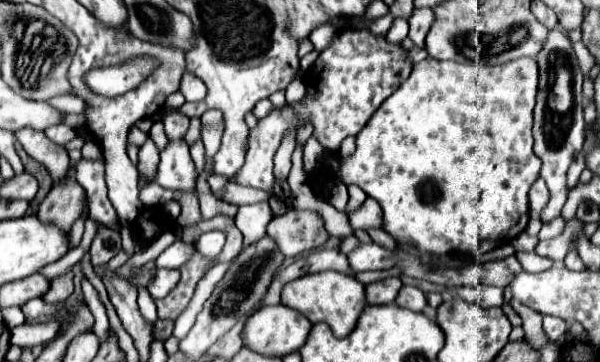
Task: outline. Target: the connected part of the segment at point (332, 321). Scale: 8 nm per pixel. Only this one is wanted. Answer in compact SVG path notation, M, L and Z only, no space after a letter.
M319 272L291 280L281 292L281 304L299 310L311 324L325 322L337 338L347 336L365 308L365 286L355 278L339 272Z

